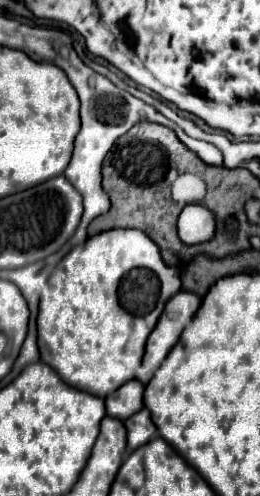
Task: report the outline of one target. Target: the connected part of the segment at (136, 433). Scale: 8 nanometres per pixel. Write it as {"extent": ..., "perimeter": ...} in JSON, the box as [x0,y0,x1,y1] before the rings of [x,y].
{"extent":[124,408,158,448],"perimeter":[[[142,408],[140,412],[136,412],[128,420],[124,420],[124,424],[128,428],[128,446],[130,448],[140,448],[142,444],[150,442],[158,432],[150,418],[150,412],[146,408]]]}

